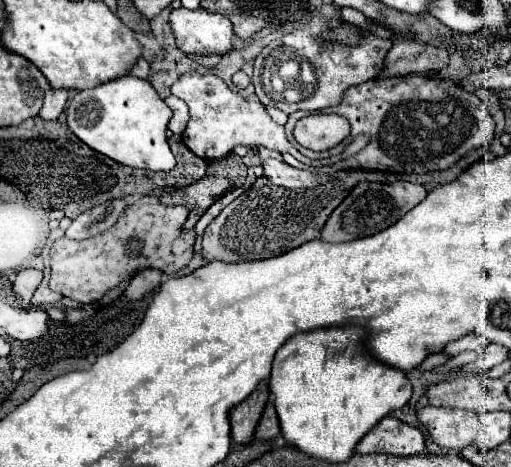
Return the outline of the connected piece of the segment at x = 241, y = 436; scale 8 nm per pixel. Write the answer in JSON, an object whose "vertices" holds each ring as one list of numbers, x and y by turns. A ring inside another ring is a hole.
{"vertices":[[262,385,254,395,244,399,238,407,230,411,230,425,232,425,232,441,246,445,252,441,260,415,264,411,268,399,268,387]]}

